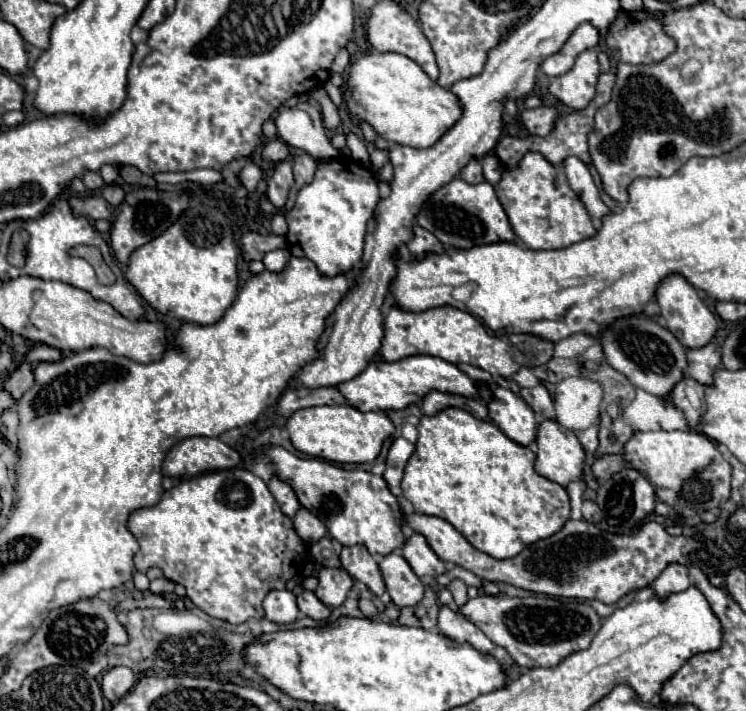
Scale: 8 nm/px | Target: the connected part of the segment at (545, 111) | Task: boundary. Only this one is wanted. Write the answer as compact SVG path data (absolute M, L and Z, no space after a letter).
M541 106L541 108L533 108L533 110L523 110L519 118L529 134L547 136L559 118L559 110L549 108L549 106Z

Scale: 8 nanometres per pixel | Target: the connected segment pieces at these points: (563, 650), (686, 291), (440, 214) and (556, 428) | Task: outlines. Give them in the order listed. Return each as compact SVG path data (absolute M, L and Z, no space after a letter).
M481 594L463 604L459 612L477 624L495 644L503 646L521 668L557 666L569 654L587 648L601 628L601 618L589 604L567 598L509 598Z
M679 274L667 276L657 288L657 304L661 308L661 316L667 322L667 330L685 346L685 348L703 348L717 334L717 320L697 296L697 290Z
M453 178L449 184L441 186L425 200L425 208L419 208L415 220L421 228L437 236L437 240L445 246L471 248L471 246L481 246L481 244L491 244L501 240L507 242L515 240L507 214L503 212L497 194L489 182L469 184L461 178Z
M543 420L537 428L537 462L535 470L543 478L561 484L563 488L569 486L571 482L583 480L583 466L585 466L585 450L577 436L569 432L569 428L561 428L555 420Z

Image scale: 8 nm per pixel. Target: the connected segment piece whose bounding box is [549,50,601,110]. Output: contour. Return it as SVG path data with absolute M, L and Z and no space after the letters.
M585 50L577 56L575 66L569 72L565 72L563 76L557 76L551 82L549 90L565 106L581 110L593 100L599 74L601 74L601 70L599 70L599 62L597 62L597 52Z

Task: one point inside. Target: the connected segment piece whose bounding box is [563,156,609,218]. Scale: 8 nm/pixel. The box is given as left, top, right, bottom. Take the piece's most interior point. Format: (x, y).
(580, 179)

